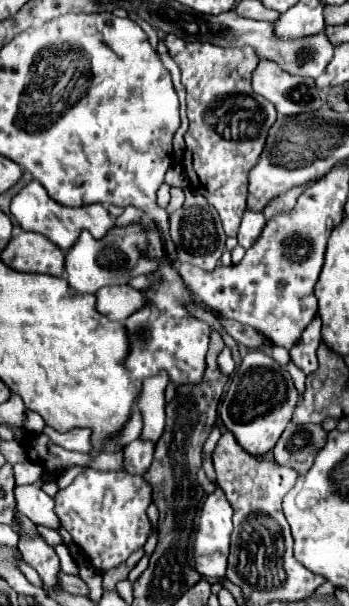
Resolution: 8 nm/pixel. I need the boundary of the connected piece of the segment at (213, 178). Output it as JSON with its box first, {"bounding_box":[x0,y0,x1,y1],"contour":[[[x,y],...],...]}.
{"bounding_box":[165,36,277,236],"contour":[[[167,36],[165,46],[175,60],[175,64],[181,68],[181,82],[187,90],[187,118],[189,118],[189,130],[185,134],[187,152],[191,154],[191,162],[185,162],[185,172],[189,176],[191,186],[197,192],[205,192],[203,196],[207,202],[219,212],[225,234],[237,236],[241,214],[247,208],[247,178],[253,166],[259,162],[259,156],[265,146],[265,138],[273,122],[277,120],[275,106],[253,92],[251,88],[251,68],[257,64],[255,52],[251,48],[243,48],[239,52],[227,52],[225,48],[215,48],[213,44],[199,44],[199,42],[185,42],[177,36]]]}

